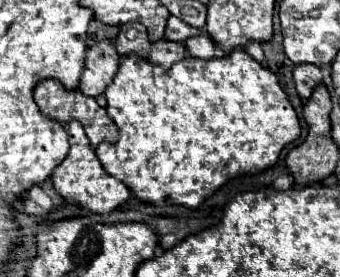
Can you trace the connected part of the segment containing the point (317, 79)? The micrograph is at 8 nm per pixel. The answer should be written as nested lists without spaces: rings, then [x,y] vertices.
[[[295,65],[293,79],[297,85],[297,93],[301,99],[309,99],[311,91],[317,83],[323,83],[323,75],[317,65]]]

